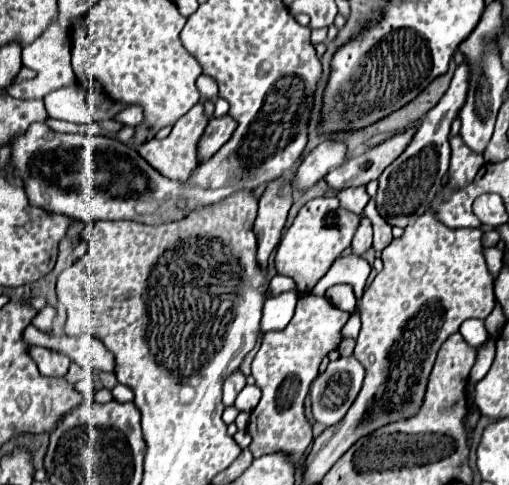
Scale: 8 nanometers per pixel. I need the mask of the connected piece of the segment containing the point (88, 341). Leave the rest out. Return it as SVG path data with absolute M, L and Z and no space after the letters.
M28 325L24 331L24 341L28 345L40 345L44 349L62 353L70 357L70 361L78 363L82 369L100 369L100 371L114 371L114 355L104 347L104 343L96 335L46 335L38 331L34 325Z

